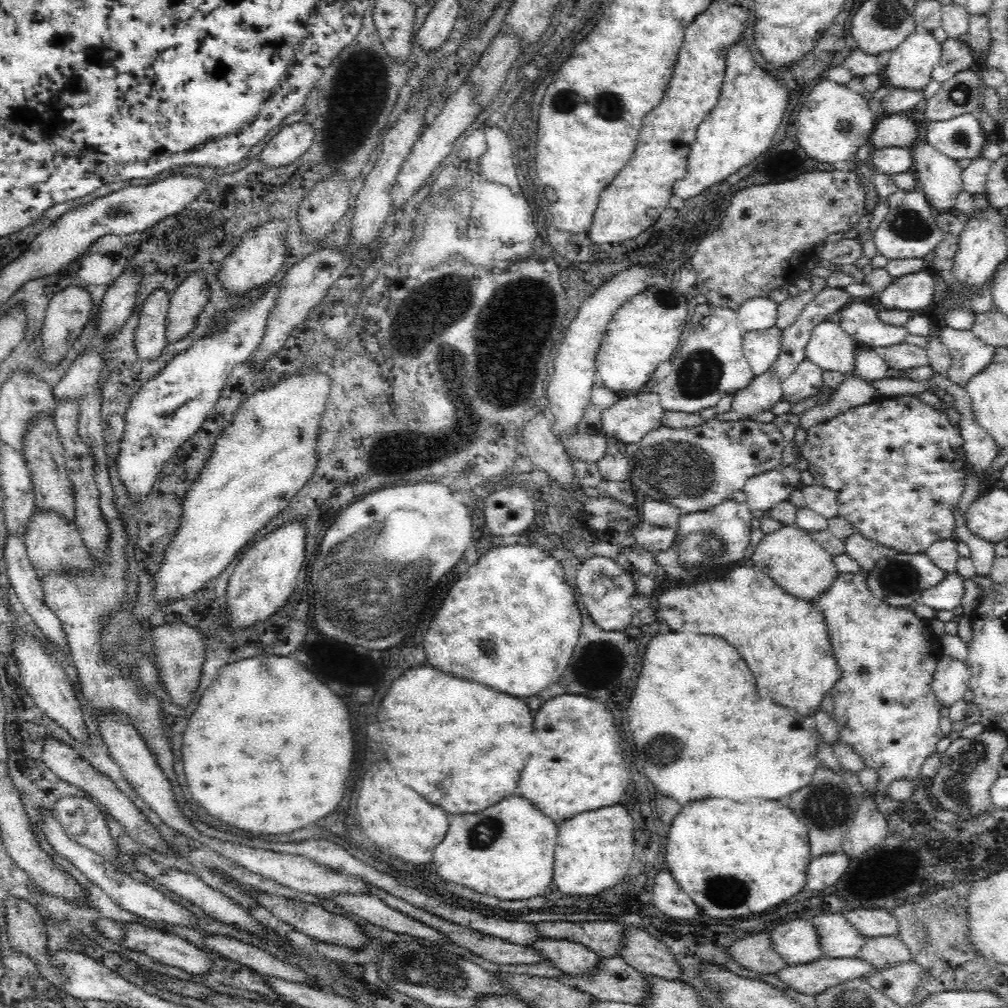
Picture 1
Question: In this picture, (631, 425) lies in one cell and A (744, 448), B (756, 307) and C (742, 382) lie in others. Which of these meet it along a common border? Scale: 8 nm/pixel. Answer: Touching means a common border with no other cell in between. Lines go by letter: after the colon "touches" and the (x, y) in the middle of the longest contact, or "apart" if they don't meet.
A: touches (647, 431)
B: apart
C: touches (660, 400)

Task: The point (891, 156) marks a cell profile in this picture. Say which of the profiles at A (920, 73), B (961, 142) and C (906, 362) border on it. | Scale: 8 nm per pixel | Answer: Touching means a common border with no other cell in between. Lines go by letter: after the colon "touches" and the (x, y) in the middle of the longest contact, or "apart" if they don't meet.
A: apart
B: apart
C: apart

